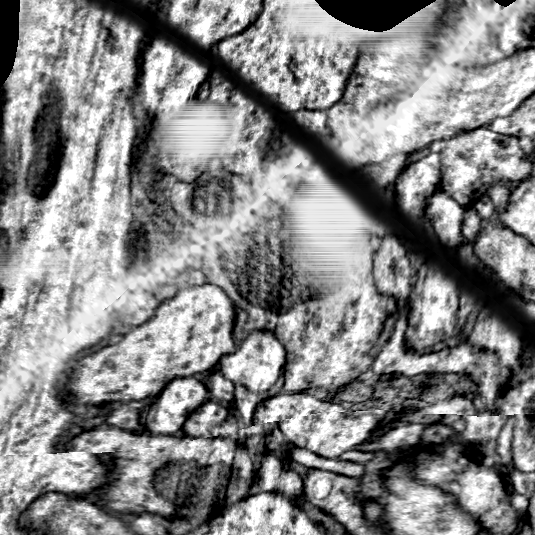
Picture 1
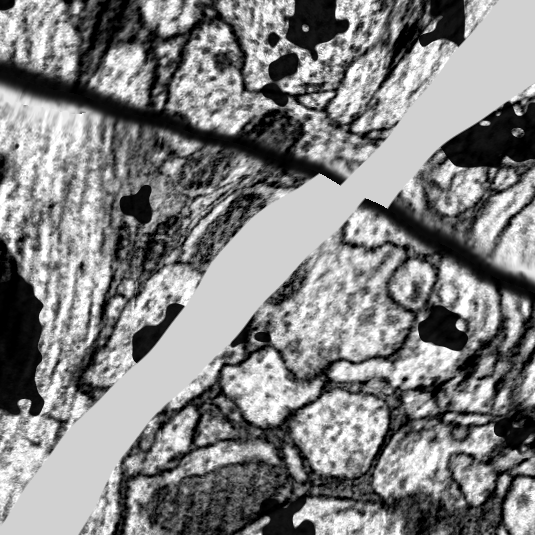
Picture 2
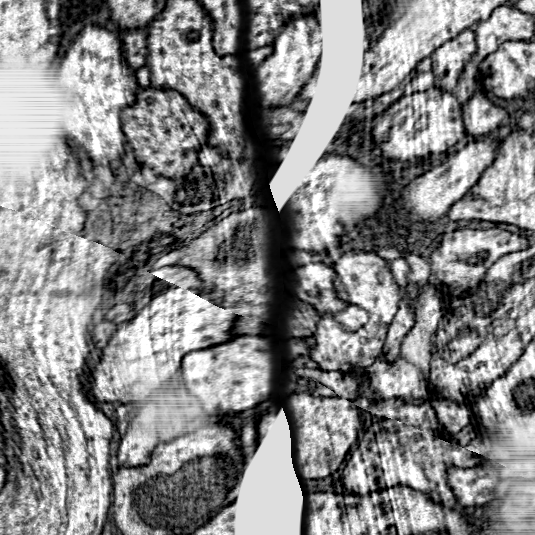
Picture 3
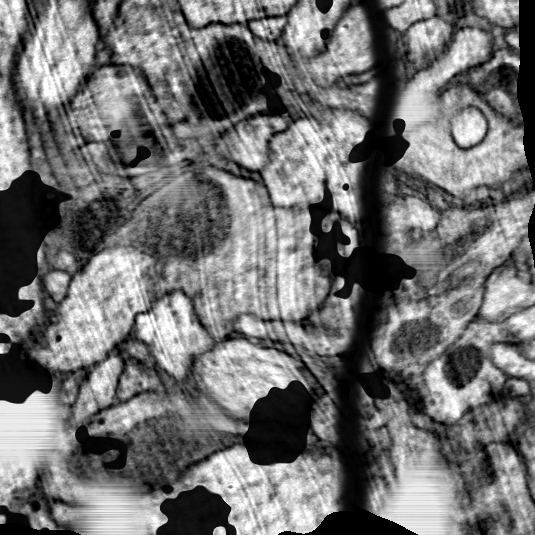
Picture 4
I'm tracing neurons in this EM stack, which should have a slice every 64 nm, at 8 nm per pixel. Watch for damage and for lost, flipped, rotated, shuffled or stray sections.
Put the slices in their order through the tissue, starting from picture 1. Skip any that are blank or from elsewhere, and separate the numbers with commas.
1, 4, 2, 3

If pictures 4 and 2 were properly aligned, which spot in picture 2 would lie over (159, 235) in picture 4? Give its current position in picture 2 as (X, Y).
(205, 255)

